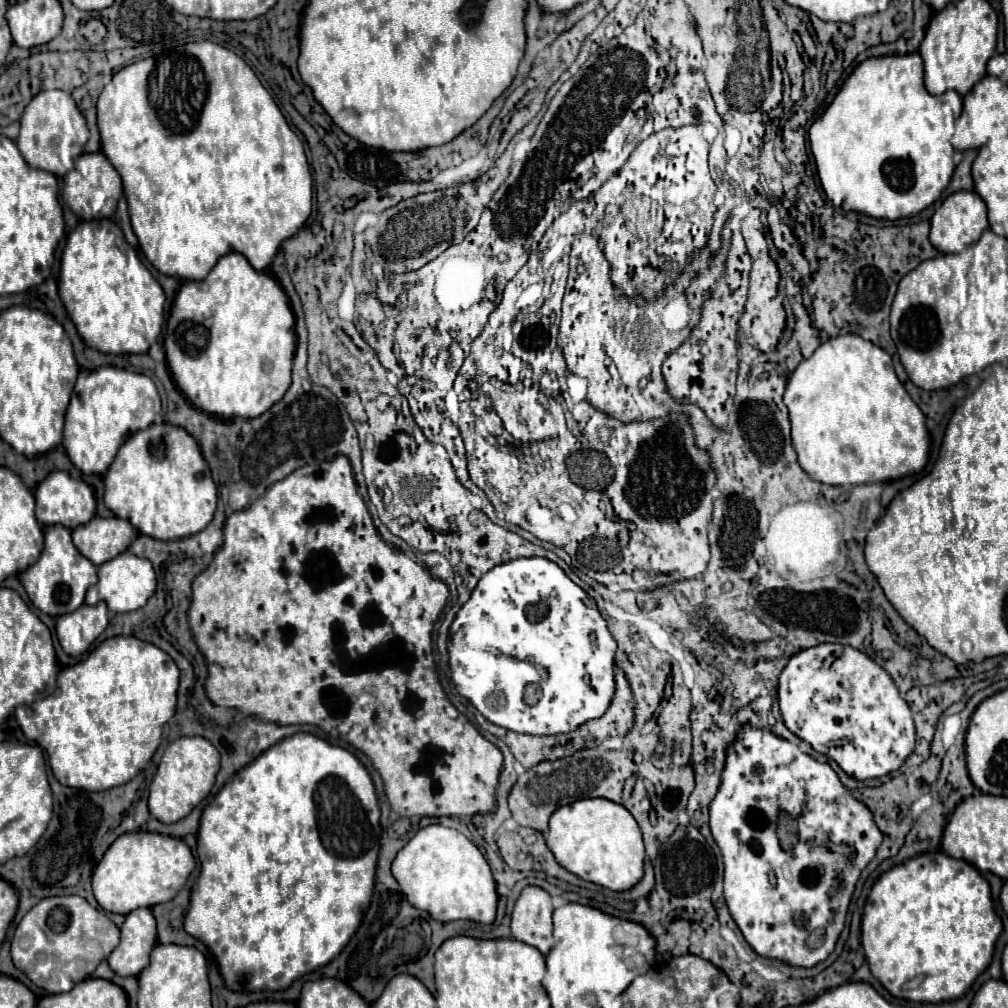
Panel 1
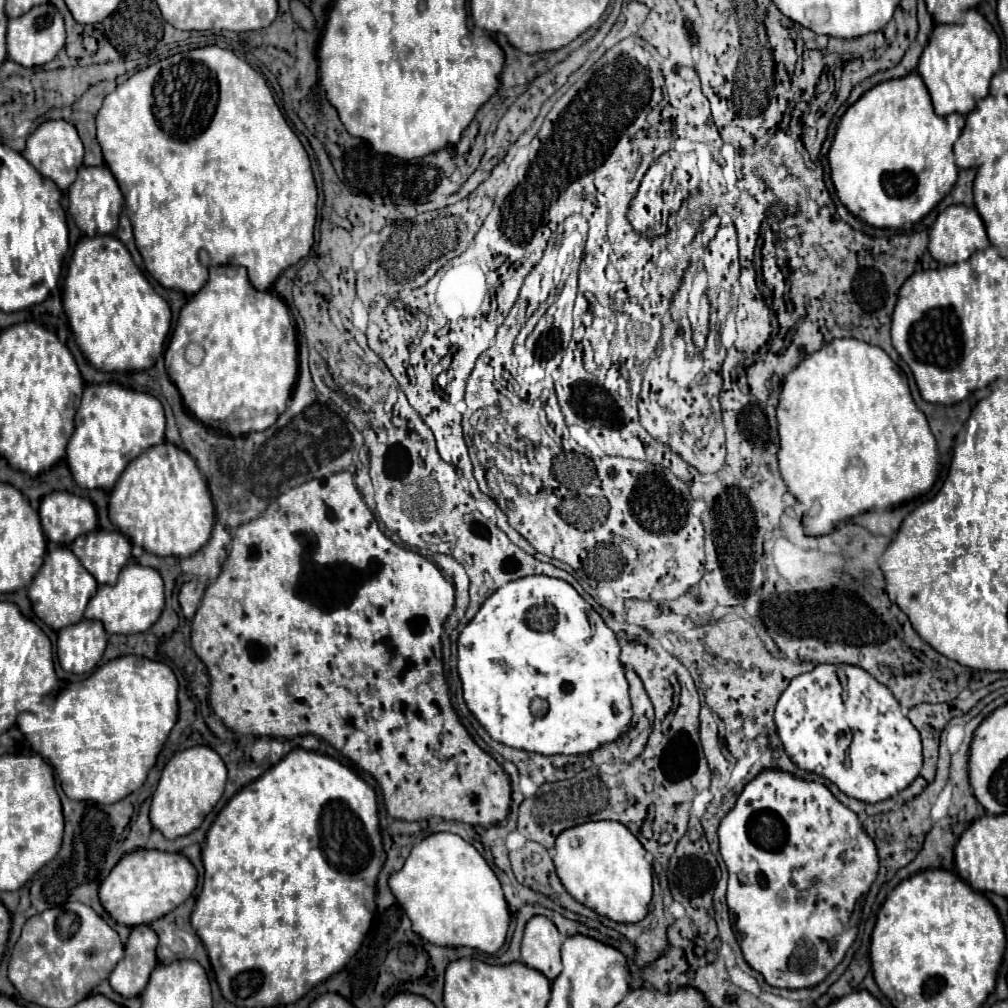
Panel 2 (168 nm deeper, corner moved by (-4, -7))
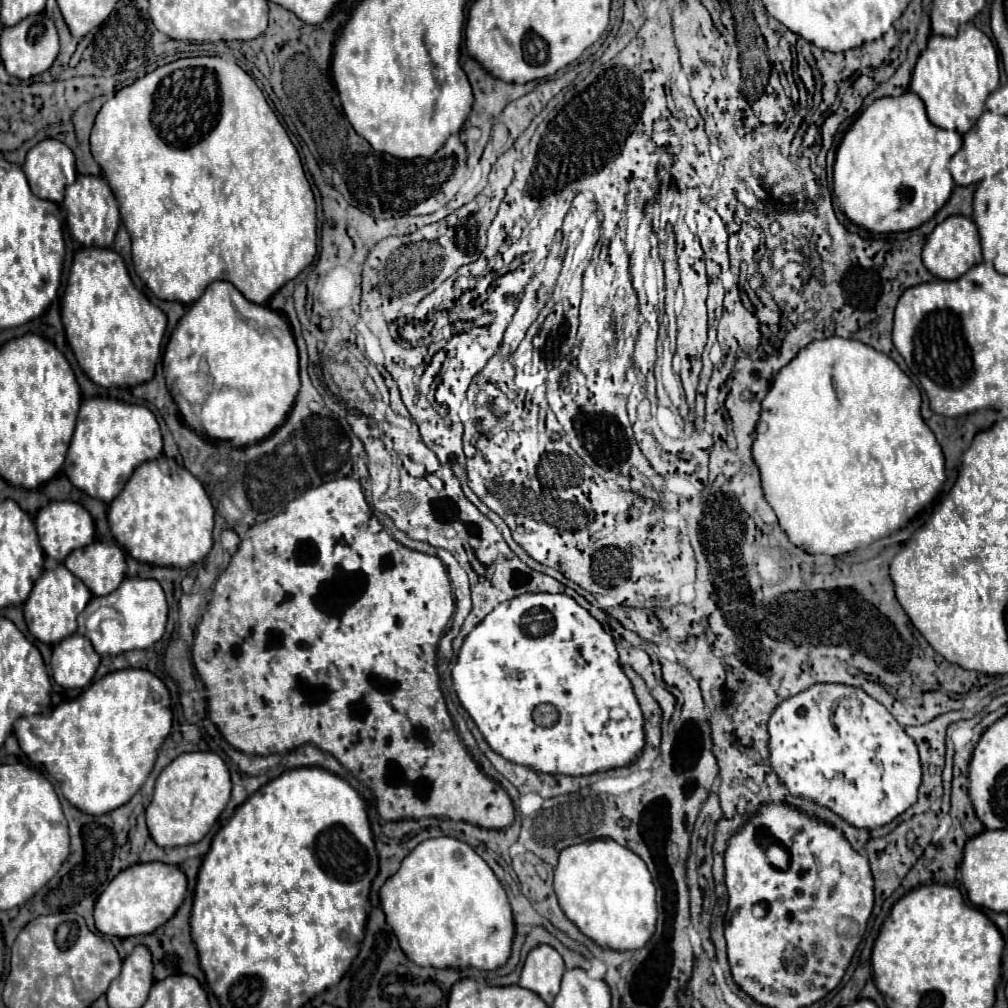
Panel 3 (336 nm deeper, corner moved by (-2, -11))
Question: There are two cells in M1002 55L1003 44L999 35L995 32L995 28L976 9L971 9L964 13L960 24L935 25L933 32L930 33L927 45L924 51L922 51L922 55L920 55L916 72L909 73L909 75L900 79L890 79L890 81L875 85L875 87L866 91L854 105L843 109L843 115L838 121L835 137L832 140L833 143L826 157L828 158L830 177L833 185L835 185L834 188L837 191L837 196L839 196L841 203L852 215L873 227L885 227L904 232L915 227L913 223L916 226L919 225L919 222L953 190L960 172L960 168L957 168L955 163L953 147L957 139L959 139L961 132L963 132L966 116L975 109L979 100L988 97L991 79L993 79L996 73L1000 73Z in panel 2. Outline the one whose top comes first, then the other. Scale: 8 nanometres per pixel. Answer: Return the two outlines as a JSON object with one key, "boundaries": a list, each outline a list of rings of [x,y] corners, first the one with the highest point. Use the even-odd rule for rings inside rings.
{"boundaries":[[[[976,9],[964,13],[960,24],[936,24],[918,62],[916,73],[932,96],[935,113],[967,116],[979,100],[988,97],[991,79],[1000,73],[1003,44],[995,28]]],[[[916,72],[875,85],[854,105],[843,109],[826,156],[839,200],[857,219],[873,227],[904,232],[915,227],[913,223],[919,225],[955,186],[960,168],[956,166],[953,147],[963,132],[965,121],[966,116],[959,113],[947,117],[937,115],[932,96]]]]}

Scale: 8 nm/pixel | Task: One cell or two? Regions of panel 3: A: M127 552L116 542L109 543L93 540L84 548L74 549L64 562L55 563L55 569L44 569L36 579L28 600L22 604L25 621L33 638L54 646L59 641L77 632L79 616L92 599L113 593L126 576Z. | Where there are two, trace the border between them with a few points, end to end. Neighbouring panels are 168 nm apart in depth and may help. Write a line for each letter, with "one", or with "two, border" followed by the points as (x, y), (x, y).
A: two, border (64, 562), (64, 566), (86, 586), (92, 595)

